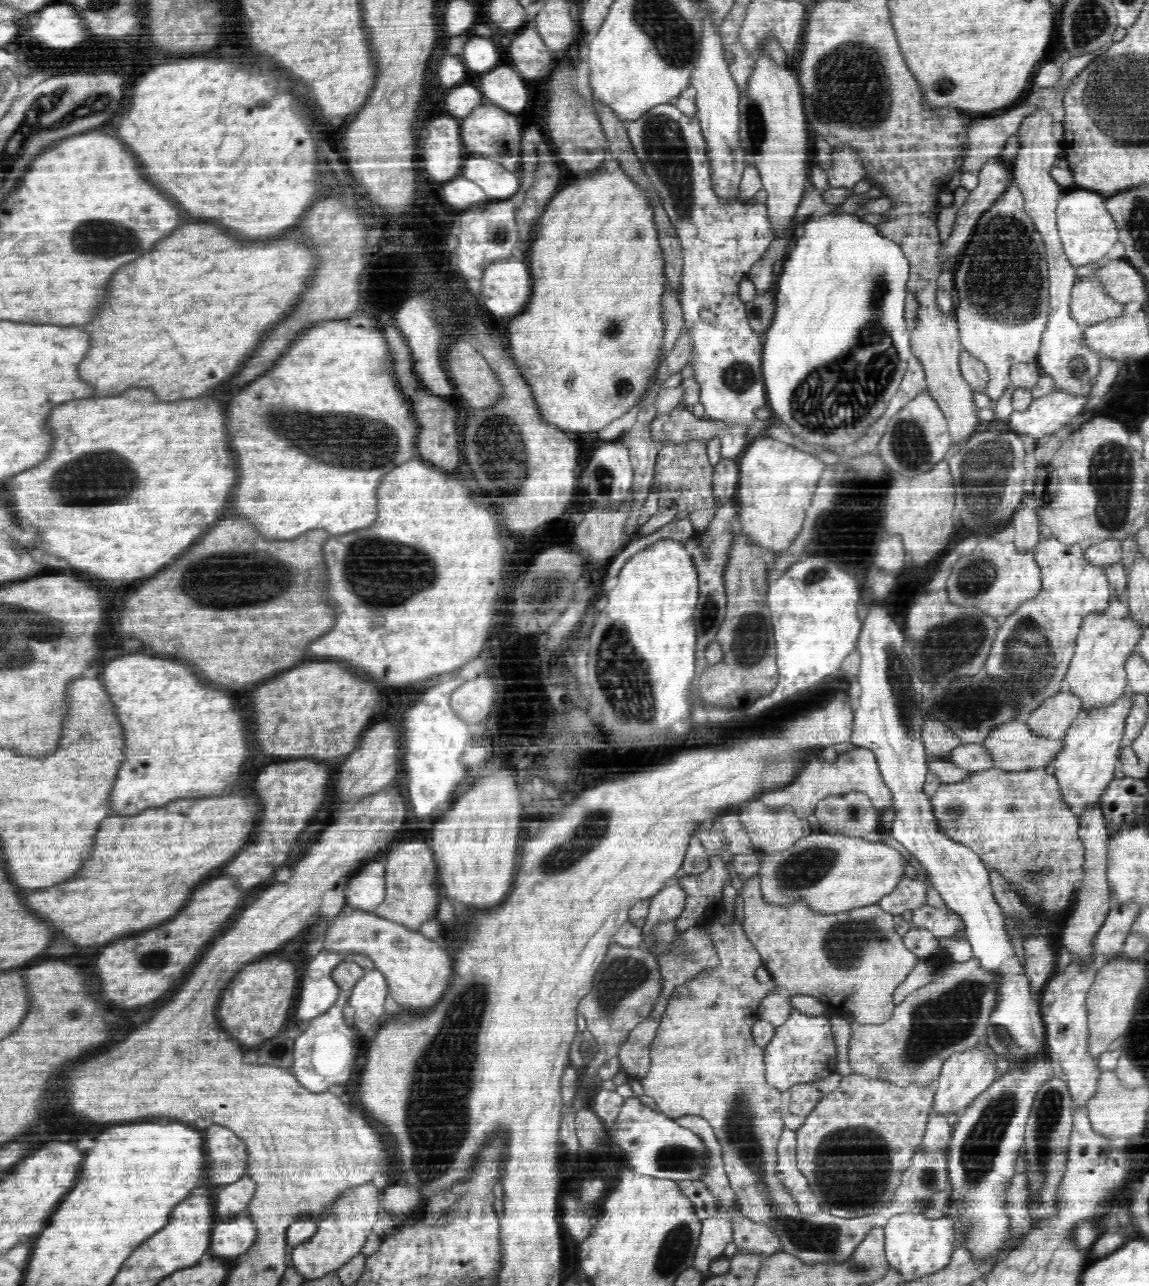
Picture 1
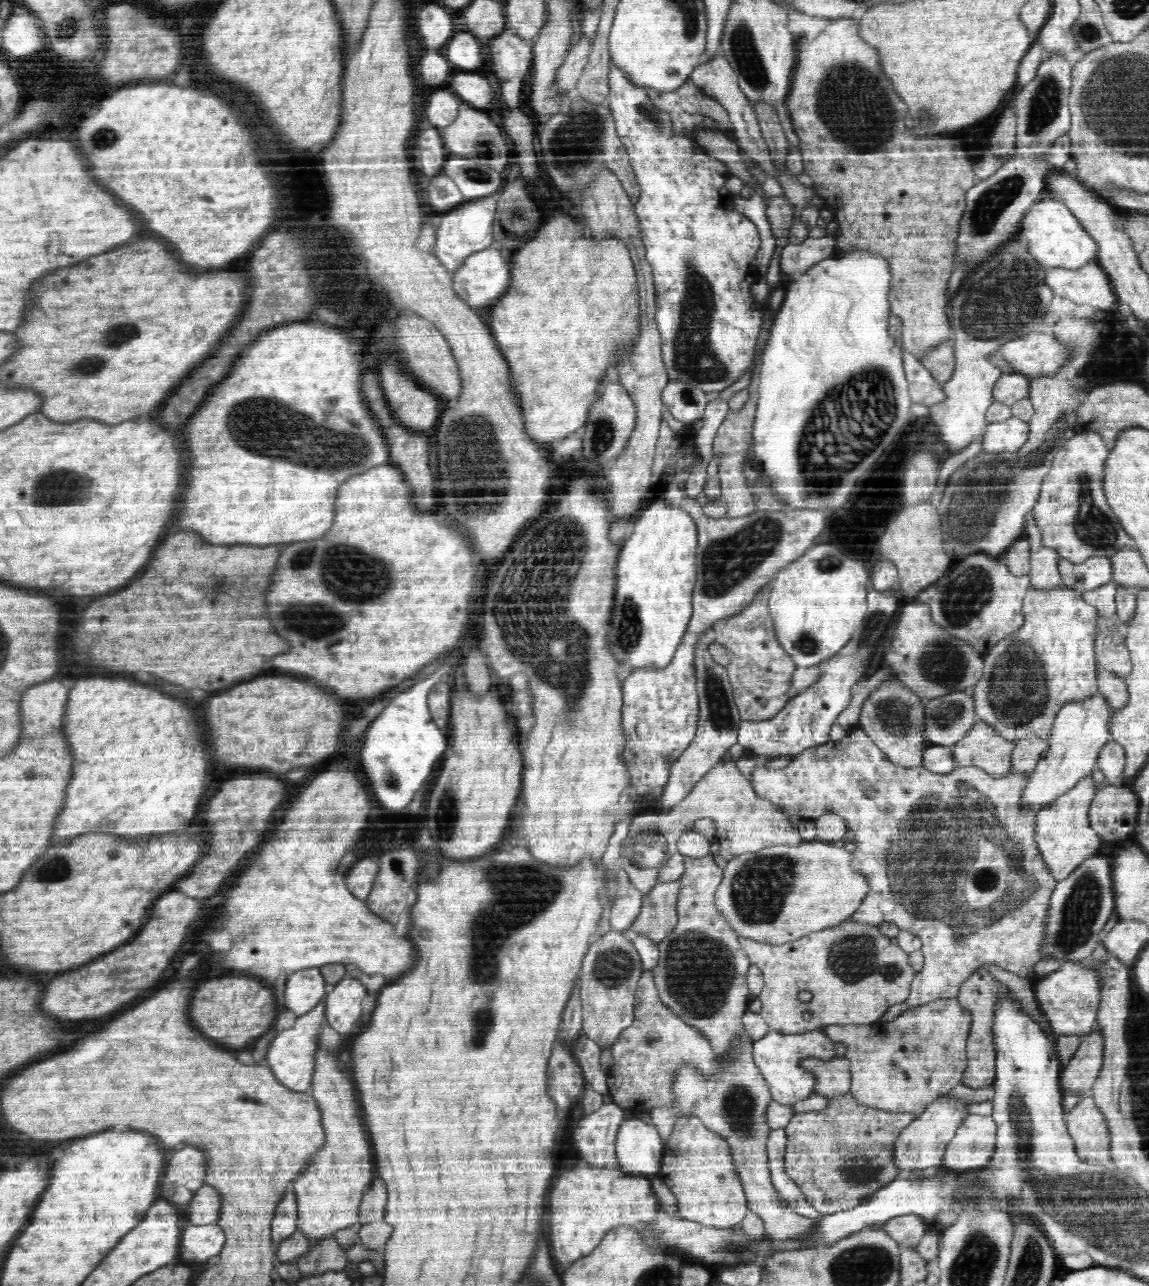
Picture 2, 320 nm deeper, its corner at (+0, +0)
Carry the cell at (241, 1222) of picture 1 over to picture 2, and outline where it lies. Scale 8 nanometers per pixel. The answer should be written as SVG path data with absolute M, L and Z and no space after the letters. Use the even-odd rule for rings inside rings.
M218 1224L190 1225L183 1230L181 1258L191 1261L205 1261L218 1256L227 1243L225 1230Z

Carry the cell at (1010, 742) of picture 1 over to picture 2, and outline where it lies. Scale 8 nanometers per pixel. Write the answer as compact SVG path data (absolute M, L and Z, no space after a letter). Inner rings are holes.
M977 720L968 734L953 746L959 766L977 766L994 776L1011 772L1014 740L1006 740L991 724Z

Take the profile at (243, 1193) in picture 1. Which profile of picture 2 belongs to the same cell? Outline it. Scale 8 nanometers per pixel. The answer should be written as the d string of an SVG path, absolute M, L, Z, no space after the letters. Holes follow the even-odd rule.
M204 1185L189 1202L187 1218L190 1225L216 1224L220 1218L223 1194L215 1187Z

